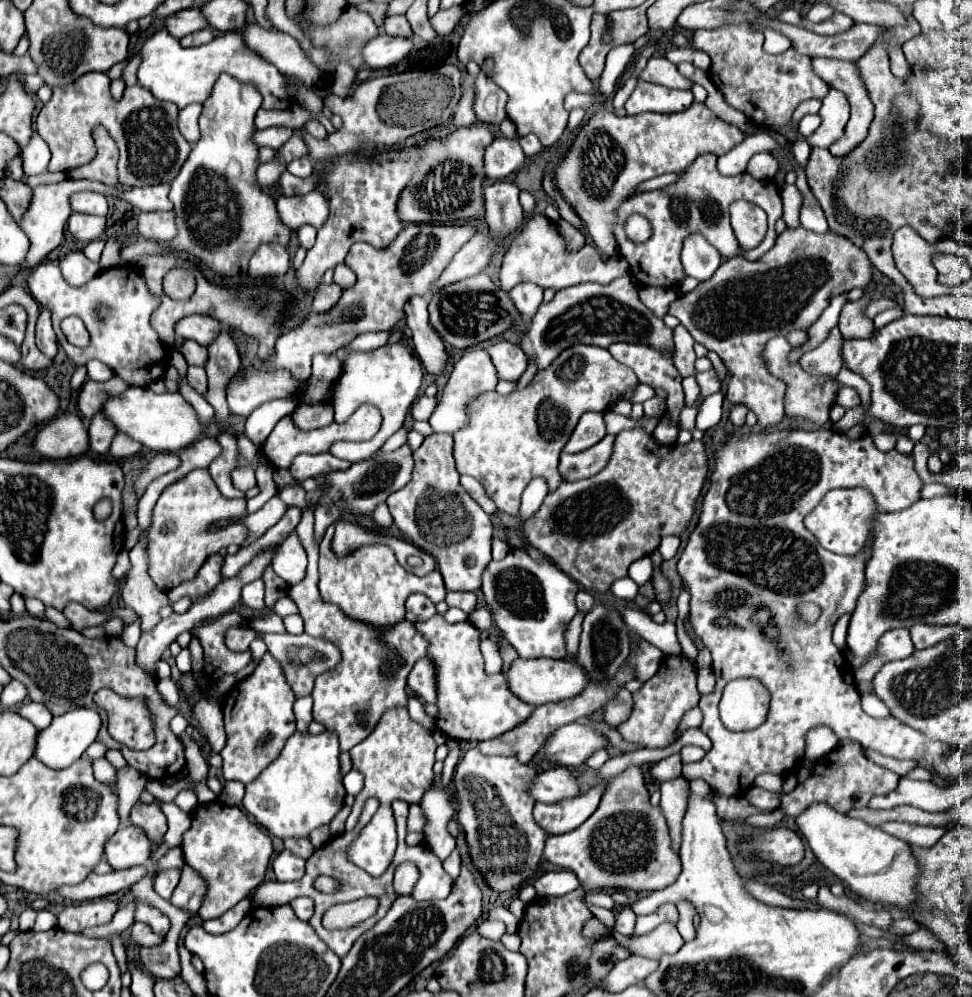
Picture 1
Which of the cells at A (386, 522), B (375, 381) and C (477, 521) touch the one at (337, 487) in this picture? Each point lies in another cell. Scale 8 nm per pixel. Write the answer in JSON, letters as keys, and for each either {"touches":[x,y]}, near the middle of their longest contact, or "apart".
{"A":{"touches":[377,507]},"B":{"touches":[366,458]},"C":{"touches":[410,478]}}

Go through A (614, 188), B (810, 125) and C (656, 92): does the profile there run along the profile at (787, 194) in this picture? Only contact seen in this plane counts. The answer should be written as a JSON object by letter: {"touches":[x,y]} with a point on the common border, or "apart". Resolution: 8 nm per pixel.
{"A":"apart","B":"apart","C":"apart"}

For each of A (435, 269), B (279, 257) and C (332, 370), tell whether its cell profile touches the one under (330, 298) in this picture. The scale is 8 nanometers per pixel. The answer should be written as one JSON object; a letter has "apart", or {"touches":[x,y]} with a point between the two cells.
{"A":{"touches":[330,308]},"B":"apart","C":"apart"}

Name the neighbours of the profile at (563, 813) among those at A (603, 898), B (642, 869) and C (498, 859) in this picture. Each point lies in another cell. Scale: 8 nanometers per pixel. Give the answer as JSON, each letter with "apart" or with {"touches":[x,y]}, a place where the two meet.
{"A":"apart","B":{"touches":[586,818]},"C":{"touches":[536,821]}}

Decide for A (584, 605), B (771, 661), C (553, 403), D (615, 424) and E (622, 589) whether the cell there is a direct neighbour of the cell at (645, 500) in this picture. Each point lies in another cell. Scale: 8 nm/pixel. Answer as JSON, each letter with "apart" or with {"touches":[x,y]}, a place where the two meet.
{"A":{"touches":[591,592]},"B":{"touches":[710,469]},"C":{"touches":[557,487]},"D":{"touches":[627,429]},"E":{"touches":[616,580]}}

